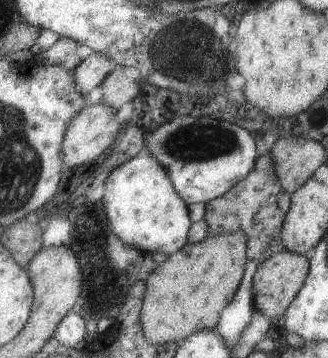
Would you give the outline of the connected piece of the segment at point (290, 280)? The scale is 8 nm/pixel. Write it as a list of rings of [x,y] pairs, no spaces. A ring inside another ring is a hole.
[[[285,249],[259,264],[253,280],[256,309],[259,312],[270,317],[275,323],[278,320],[283,320],[286,311],[290,309],[291,303],[294,302],[305,285],[311,269],[310,257],[310,255],[304,256]]]

